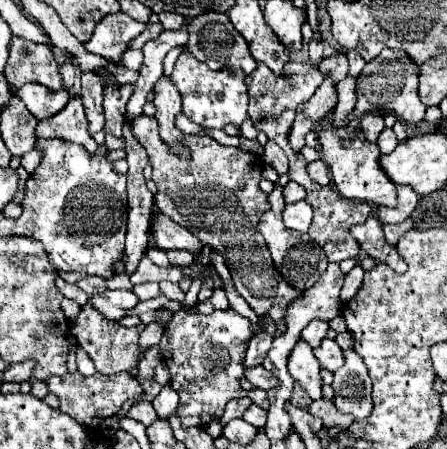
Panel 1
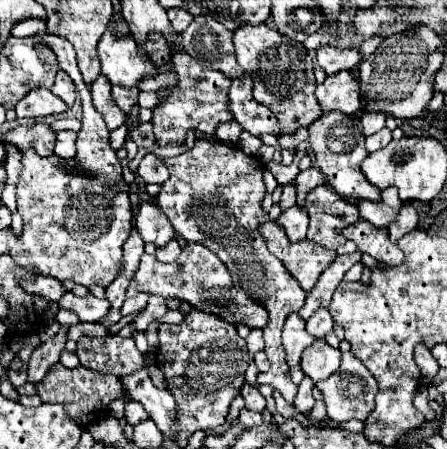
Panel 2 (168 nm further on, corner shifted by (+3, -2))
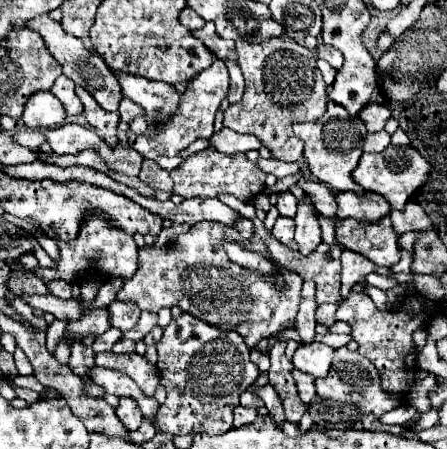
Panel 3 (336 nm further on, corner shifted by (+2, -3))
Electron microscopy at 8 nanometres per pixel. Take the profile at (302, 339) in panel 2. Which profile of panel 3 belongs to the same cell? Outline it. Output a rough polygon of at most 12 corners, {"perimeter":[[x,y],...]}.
{"perimeter":[[304,282],[294,330],[300,344],[314,342],[314,282]]}

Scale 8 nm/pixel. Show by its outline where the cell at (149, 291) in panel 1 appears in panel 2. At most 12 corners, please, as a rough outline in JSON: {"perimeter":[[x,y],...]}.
{"perimeter":[[137,293],[123,303],[121,315],[145,309],[149,295]]}

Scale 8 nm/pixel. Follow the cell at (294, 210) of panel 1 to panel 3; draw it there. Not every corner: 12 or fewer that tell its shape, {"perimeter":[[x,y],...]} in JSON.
{"perimeter":[[278,216],[272,234],[288,248],[298,250],[294,218]]}

